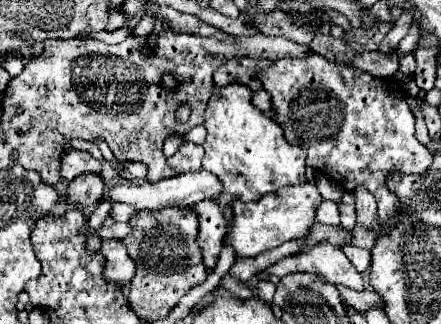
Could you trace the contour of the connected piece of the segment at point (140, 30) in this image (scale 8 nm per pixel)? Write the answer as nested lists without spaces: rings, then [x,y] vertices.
[[[144,16],[141,17],[138,21],[137,24],[134,27],[133,35],[137,37],[142,37],[142,38],[147,38],[155,24],[155,18],[152,18],[152,16]]]

